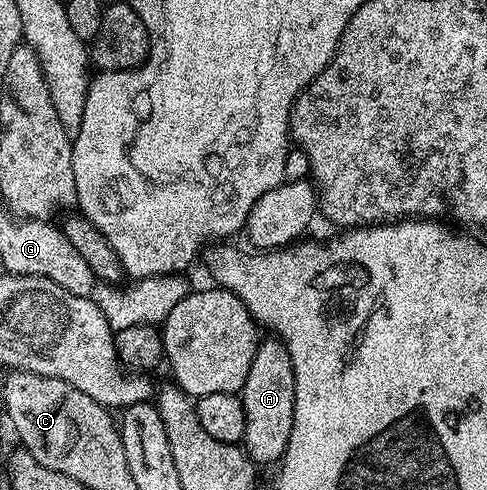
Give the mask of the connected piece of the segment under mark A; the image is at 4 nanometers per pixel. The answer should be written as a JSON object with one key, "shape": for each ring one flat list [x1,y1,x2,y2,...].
{"shape":[[277,338,263,339,258,345,256,354,252,358,252,366,248,366,248,378,244,382,240,393,242,409,244,410,244,426,242,427,241,447,255,465,270,464,281,461,286,453,288,438,292,428,292,414,294,413,294,371,288,358,288,350]]}

